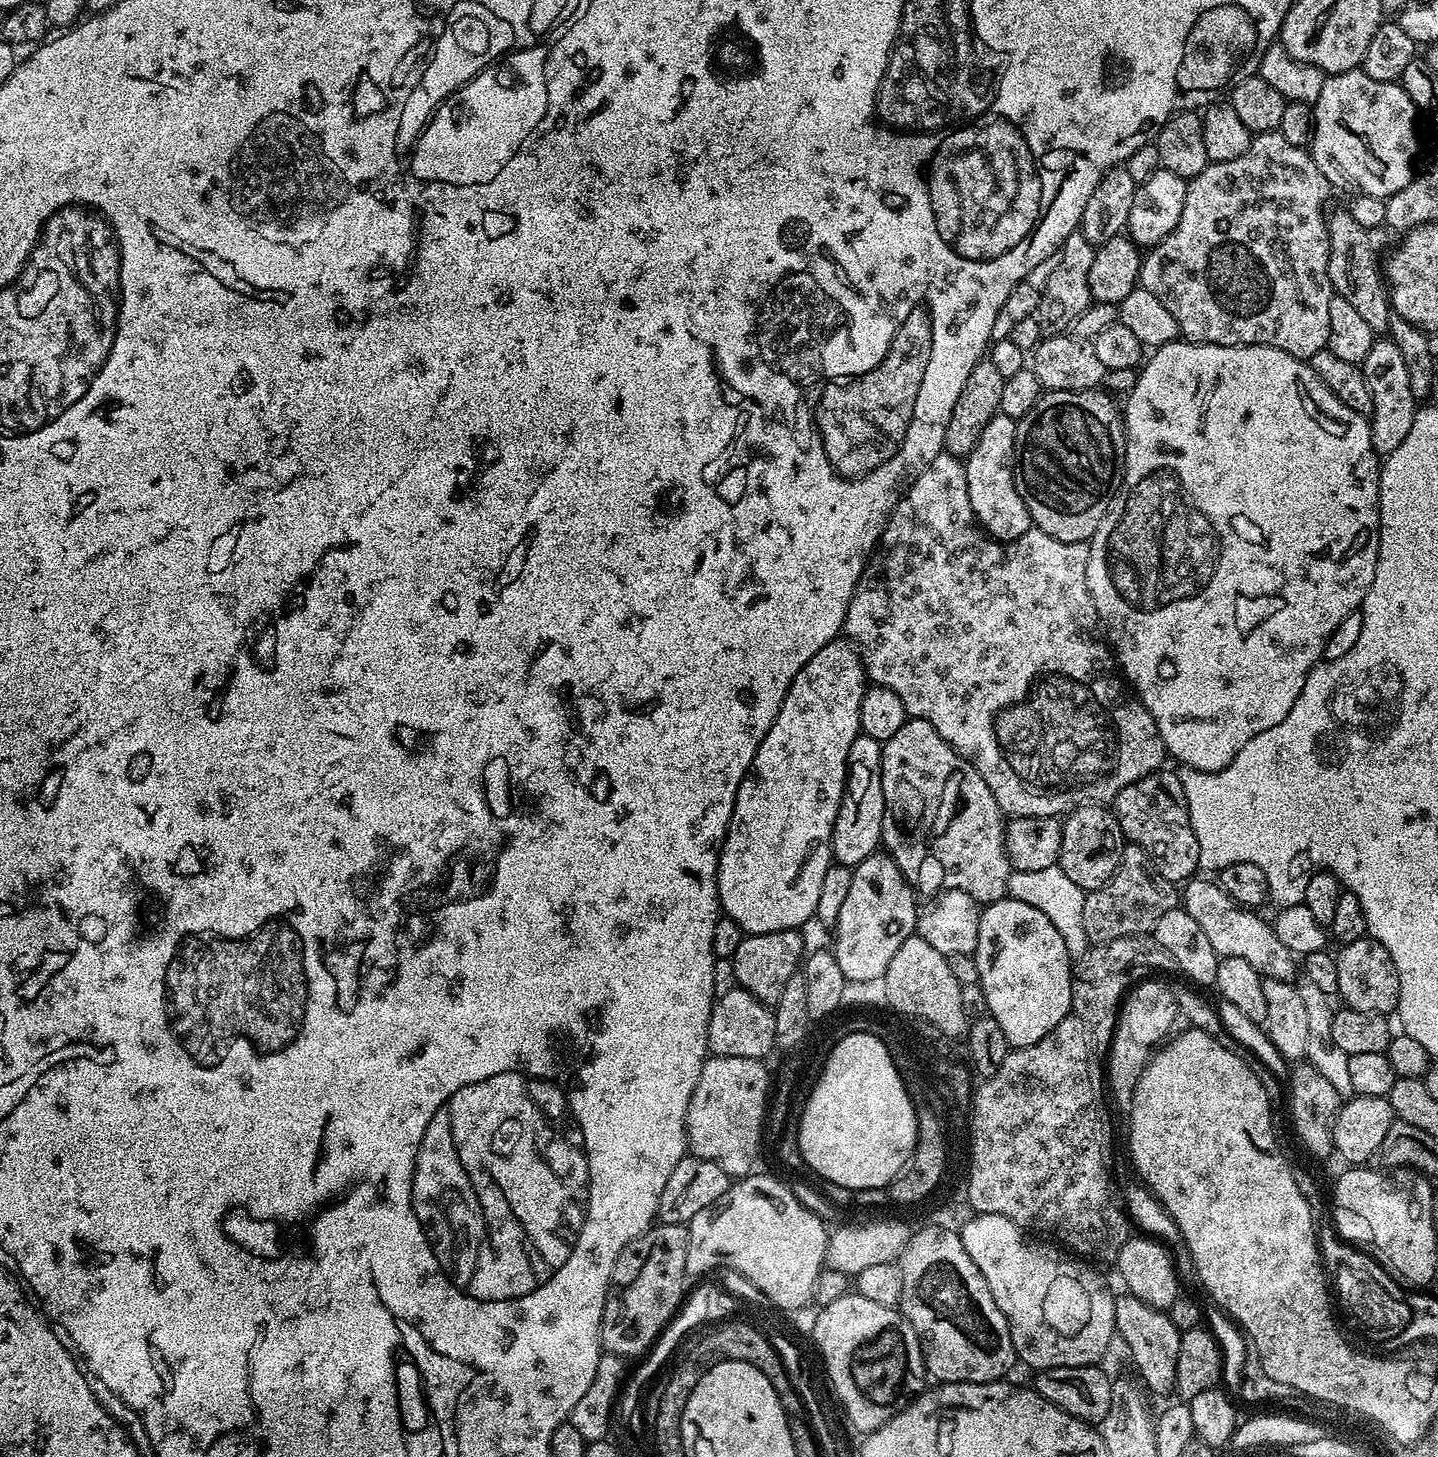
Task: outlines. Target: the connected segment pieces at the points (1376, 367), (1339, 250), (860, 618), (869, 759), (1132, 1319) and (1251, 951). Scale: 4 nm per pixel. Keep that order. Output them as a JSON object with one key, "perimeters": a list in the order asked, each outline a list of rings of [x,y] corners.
{"perimeters":[[[[1373,339],[1370,354],[1366,354],[1362,367],[1372,399],[1372,445],[1377,456],[1383,458],[1398,450],[1398,446],[1402,446],[1402,438],[1410,434],[1410,426],[1418,411],[1418,397],[1414,390],[1410,390],[1410,373],[1406,370],[1406,361],[1392,339]]],[[[1348,210],[1331,213],[1328,220],[1328,260],[1327,274],[1333,291],[1353,306],[1354,310],[1367,323],[1374,334],[1387,333],[1392,317],[1391,301],[1387,287],[1378,270],[1370,232],[1351,217]]],[[[941,450],[934,462],[930,462],[930,466],[926,466],[926,470],[916,476],[916,481],[908,487],[907,493],[900,497],[850,598],[843,635],[858,649],[867,679],[873,685],[894,690],[894,694],[902,698],[902,706],[908,711],[909,717],[930,722],[930,726],[938,730],[943,740],[962,759],[970,762],[978,774],[982,774],[982,782],[990,786],[990,794],[994,794],[1001,812],[1012,818],[1060,818],[1081,804],[1107,805],[1115,801],[1123,788],[1157,771],[1161,767],[1160,763],[1166,760],[1166,753],[1154,718],[1135,695],[1127,696],[1124,693],[1125,681],[1114,671],[1114,653],[1098,636],[1100,619],[1086,582],[1088,544],[1058,542],[1050,538],[1050,534],[1039,530],[1022,534],[1011,542],[986,538],[970,506],[964,465],[965,461],[961,457]]],[[[866,735],[850,742],[848,780],[832,831],[832,859],[837,864],[855,866],[881,847],[884,835],[884,795],[882,794],[882,744]]],[[[1127,1294],[1117,1295],[1115,1301],[1116,1332],[1119,1339],[1120,1336],[1124,1339],[1124,1344],[1132,1355],[1132,1364],[1136,1367],[1137,1374],[1144,1379],[1143,1387],[1156,1396],[1171,1393],[1176,1387],[1176,1362],[1181,1332],[1174,1326],[1174,1322],[1170,1322],[1167,1311],[1151,1308],[1146,1302]]],[[[1189,879],[1183,885],[1182,907],[1188,911],[1190,918],[1194,918],[1194,922],[1198,922],[1198,926],[1202,926],[1202,931],[1210,941],[1210,946],[1214,946],[1217,956],[1246,958],[1246,962],[1250,962],[1250,966],[1254,966],[1261,977],[1269,980],[1295,981],[1298,976],[1297,961],[1294,953],[1282,946],[1282,938],[1278,938],[1275,927],[1269,921],[1267,924],[1253,909],[1236,904],[1234,898],[1230,898],[1230,894],[1226,894],[1226,890],[1222,890],[1215,879],[1200,879]]]]}

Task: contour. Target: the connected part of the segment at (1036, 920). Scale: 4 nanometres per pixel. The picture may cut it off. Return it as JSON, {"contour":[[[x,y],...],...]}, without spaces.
{"contour":[[[1015,898],[987,905],[980,914],[974,955],[987,1015],[1001,1027],[1012,1048],[1034,1046],[1072,1012],[1074,958],[1042,910]]]}

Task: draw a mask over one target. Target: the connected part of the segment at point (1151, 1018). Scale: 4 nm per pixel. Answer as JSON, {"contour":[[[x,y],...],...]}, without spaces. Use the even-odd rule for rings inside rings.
{"contour":[[[1144,980],[1140,985],[1137,983],[1130,994],[1124,996],[1106,1057],[1107,1087],[1123,1106],[1131,1105],[1132,1092],[1142,1070],[1152,1059],[1152,1053],[1173,1035],[1172,1024],[1176,1024],[1176,1002],[1179,997],[1177,990],[1170,985],[1155,984],[1152,980]]]}

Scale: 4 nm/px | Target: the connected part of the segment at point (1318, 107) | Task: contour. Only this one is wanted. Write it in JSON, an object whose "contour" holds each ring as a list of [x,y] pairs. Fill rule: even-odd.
{"contour":[[[1360,68],[1325,75],[1322,94],[1318,94],[1312,117],[1312,160],[1329,182],[1336,182],[1341,176],[1342,179],[1349,180],[1361,193],[1390,197],[1405,188],[1414,175],[1412,152],[1408,149],[1408,135],[1416,124],[1416,116],[1418,117],[1418,109],[1414,102],[1410,102],[1410,94],[1406,94],[1399,82],[1370,78],[1370,74],[1366,74]]]}

